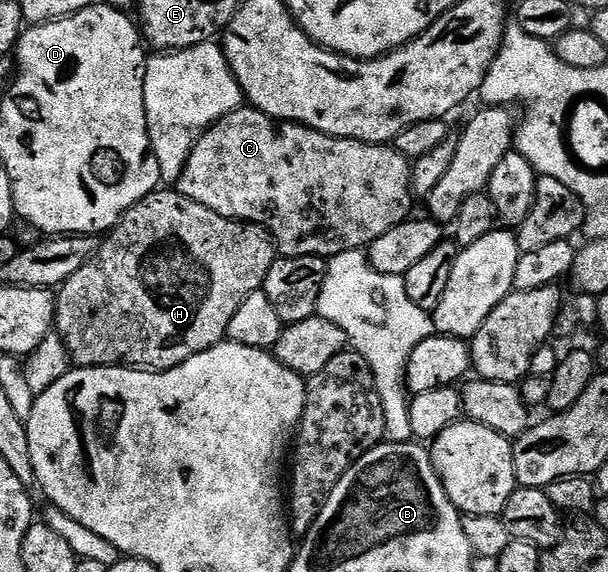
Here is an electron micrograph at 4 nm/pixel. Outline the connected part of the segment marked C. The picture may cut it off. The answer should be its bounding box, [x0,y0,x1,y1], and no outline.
[177,106,412,258]

